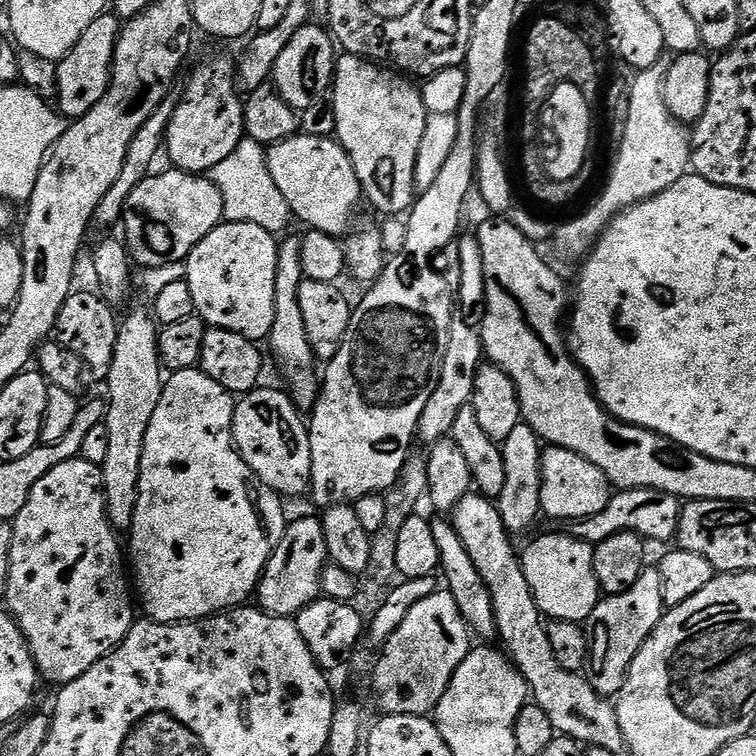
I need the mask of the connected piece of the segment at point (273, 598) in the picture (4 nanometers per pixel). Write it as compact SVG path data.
M304 516L287 525L282 534L282 542L268 560L260 585L254 593L259 607L272 616L295 617L305 606L312 604L321 595L320 583L326 565L329 563L326 550L324 526L319 519Z

